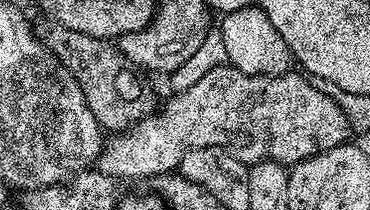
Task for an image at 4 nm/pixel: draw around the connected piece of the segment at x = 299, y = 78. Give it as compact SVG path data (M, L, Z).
M231 66L215 68L210 70L210 74L198 78L190 90L176 92L173 97L165 104L163 101L159 111L145 120L139 120L131 130L113 135L96 159L95 171L111 176L117 182L147 181L153 176L175 173L182 158L195 148L224 148L249 166L263 160L291 166L301 164L319 151L325 152L339 144L349 143L351 136L348 135L354 132L342 106L334 98L316 90L308 81L308 76L296 70L283 72L281 76L251 76Z

